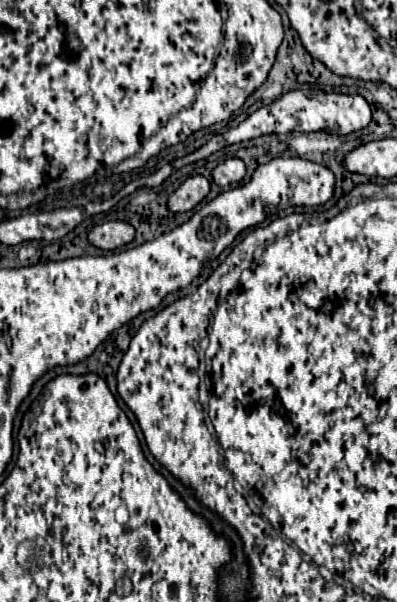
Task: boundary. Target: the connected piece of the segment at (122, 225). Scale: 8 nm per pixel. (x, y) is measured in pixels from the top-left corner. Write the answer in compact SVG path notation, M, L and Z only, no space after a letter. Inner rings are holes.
M115 220L115 222L105 222L95 226L89 232L89 242L101 250L115 250L129 244L133 236L135 236L135 230L131 224Z

